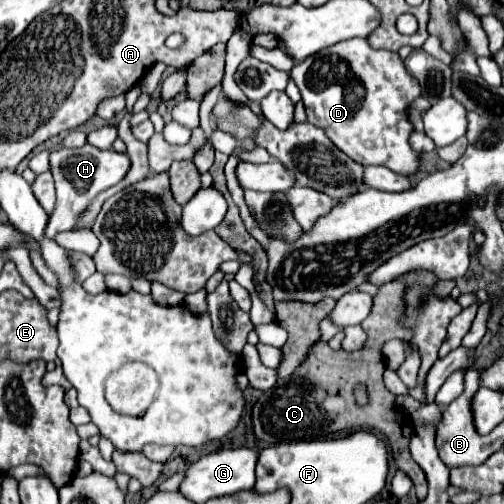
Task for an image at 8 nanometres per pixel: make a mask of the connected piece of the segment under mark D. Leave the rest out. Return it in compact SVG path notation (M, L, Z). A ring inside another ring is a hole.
M354 37L296 63L290 77L302 93L308 123L324 129L350 159L360 165L384 165L400 175L418 171L418 153L408 143L414 131L408 107L420 97L420 85L406 71L398 53L372 49L366 39Z

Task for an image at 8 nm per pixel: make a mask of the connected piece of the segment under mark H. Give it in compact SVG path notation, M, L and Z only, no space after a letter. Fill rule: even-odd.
M86 143L78 149L54 149L50 151L50 171L56 185L56 207L50 215L50 223L46 233L54 237L60 231L70 231L78 223L78 215L90 205L90 201L104 189L116 185L126 171L130 169L130 159L124 153L116 153L112 149L100 151Z

